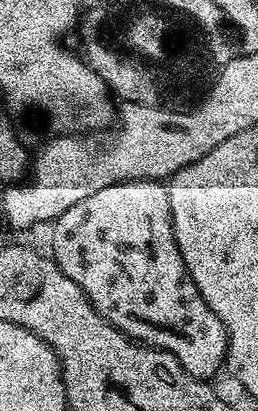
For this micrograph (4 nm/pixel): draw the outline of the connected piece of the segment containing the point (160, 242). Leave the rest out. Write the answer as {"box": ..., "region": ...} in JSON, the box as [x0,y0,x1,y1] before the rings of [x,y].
{"box":[49,180,226,381],"region":[[[126,180],[122,184],[104,186],[104,190],[96,190],[96,194],[84,198],[84,202],[76,202],[76,206],[68,206],[68,210],[64,210],[64,214],[60,214],[57,220],[53,221],[51,228],[54,228],[50,232],[51,250],[49,249],[49,251],[52,253],[52,258],[60,266],[60,270],[64,270],[64,274],[68,274],[68,278],[72,278],[72,282],[76,282],[76,286],[80,286],[84,290],[88,302],[92,302],[94,309],[109,324],[116,326],[116,330],[120,330],[127,338],[139,344],[147,344],[149,348],[159,348],[172,354],[172,358],[176,358],[176,362],[180,362],[180,366],[184,366],[187,374],[196,377],[197,380],[209,381],[223,371],[226,363],[226,331],[220,318],[216,318],[216,314],[212,314],[208,302],[204,302],[196,282],[192,282],[192,278],[184,266],[184,258],[180,254],[178,243],[174,237],[170,189],[165,183],[157,180]]]}

